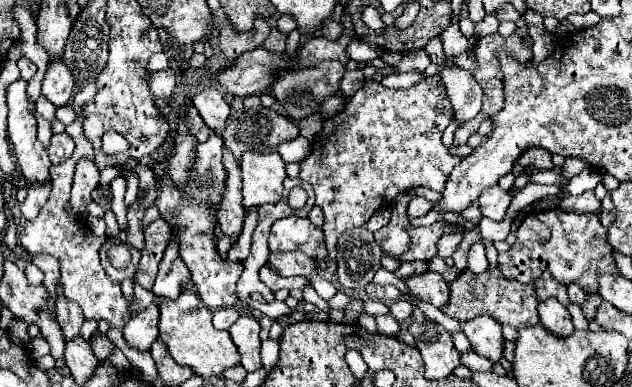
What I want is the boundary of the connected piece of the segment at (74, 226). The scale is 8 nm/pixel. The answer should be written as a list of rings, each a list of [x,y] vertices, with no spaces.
[[[89,82],[81,88],[81,92],[77,92],[77,96],[73,98],[73,110],[77,112],[77,118],[73,124],[66,127],[66,133],[73,138],[75,149],[71,158],[59,166],[53,166],[53,190],[51,196],[47,200],[47,204],[41,208],[39,216],[29,222],[21,232],[19,232],[19,244],[29,252],[29,254],[51,254],[59,260],[61,264],[61,286],[63,292],[67,296],[67,300],[73,300],[81,306],[85,318],[93,318],[93,320],[107,320],[111,326],[115,328],[123,328],[127,324],[127,320],[131,318],[129,314],[129,302],[125,300],[121,288],[117,282],[113,282],[103,266],[101,266],[101,258],[99,258],[99,250],[103,246],[103,242],[107,238],[99,238],[91,232],[91,228],[83,222],[73,220],[71,216],[67,216],[67,200],[71,194],[71,184],[73,184],[73,172],[75,172],[75,164],[79,158],[87,158],[94,160],[95,154],[91,143],[83,136],[81,130],[81,122],[83,116],[79,114],[79,108],[85,102],[91,102],[95,98],[95,82]]]

